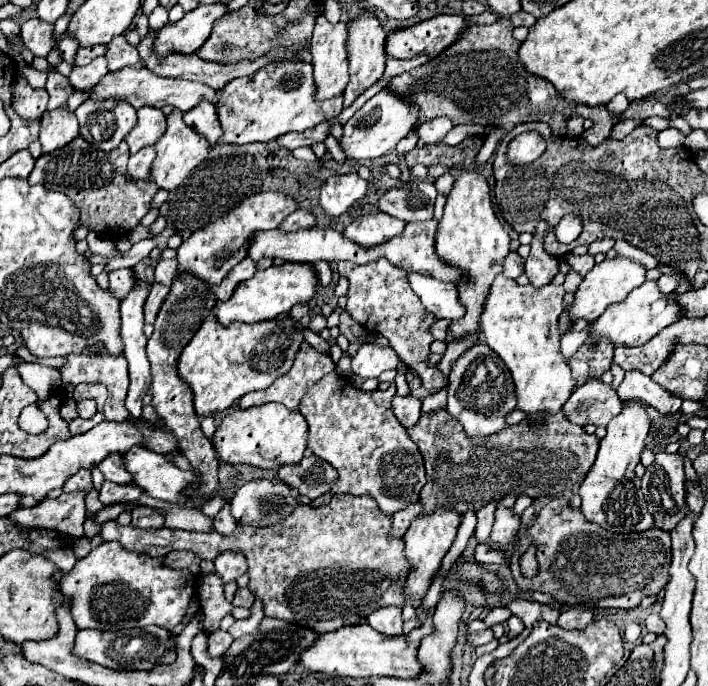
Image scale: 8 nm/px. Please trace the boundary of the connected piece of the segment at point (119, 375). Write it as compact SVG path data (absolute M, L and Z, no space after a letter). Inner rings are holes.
M80 353L66 357L66 365L60 369L62 383L104 383L108 387L108 399L104 417L106 421L124 423L130 413L124 407L128 393L128 369L124 357L108 357L106 353Z

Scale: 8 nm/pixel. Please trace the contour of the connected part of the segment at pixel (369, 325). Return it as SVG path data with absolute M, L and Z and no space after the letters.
M384 259L372 265L356 265L340 261L338 273L346 277L350 283L346 309L352 315L352 319L358 321L362 327L366 327L370 333L380 333L382 337L386 337L390 347L400 355L406 367L418 373L422 385L428 391L440 391L447 384L446 375L436 365L428 363L430 343L434 341L430 325L436 321L436 317L432 317L432 313L428 313L422 307L420 297L416 297L416 293L408 285L408 275L402 269L396 269L394 265L388 265L388 261Z

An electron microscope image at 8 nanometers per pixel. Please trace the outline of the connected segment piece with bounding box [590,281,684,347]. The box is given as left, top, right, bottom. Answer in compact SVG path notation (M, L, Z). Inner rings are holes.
M644 281L636 287L624 301L610 305L600 319L592 323L590 337L608 337L614 345L644 345L644 341L652 339L664 327L680 321L684 317L682 307L674 301L672 295L664 295L658 289L656 281Z

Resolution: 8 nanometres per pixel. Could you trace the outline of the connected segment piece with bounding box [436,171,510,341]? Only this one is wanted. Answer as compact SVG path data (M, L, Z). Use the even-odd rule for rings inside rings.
M462 171L444 205L444 215L438 223L438 233L436 233L436 251L438 255L460 267L466 273L466 283L458 285L460 301L466 307L466 315L460 321L452 321L452 333L448 335L448 341L464 337L468 331L478 331L480 329L480 309L484 305L484 297L492 285L492 277L502 273L502 261L508 255L508 243L510 237L498 217L494 215L492 201L490 201L490 187L488 181L482 173L478 171Z

